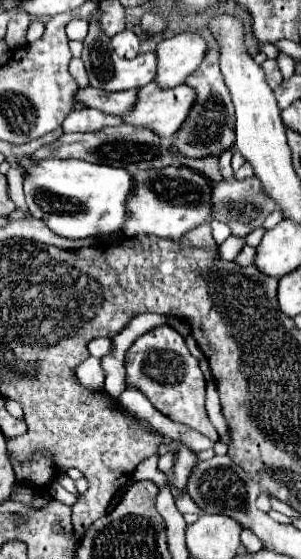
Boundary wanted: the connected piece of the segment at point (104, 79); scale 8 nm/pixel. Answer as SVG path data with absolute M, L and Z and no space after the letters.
M92 20L90 22L90 30L88 36L84 38L84 52L82 52L82 62L86 66L88 78L90 78L90 86L106 90L106 92L122 92L122 90L132 90L132 88L142 88L146 84L150 84L154 80L154 72L156 72L156 56L154 50L138 54L138 58L134 60L124 60L118 58L112 52L110 40L106 36L102 36L102 32L98 30L98 22Z

